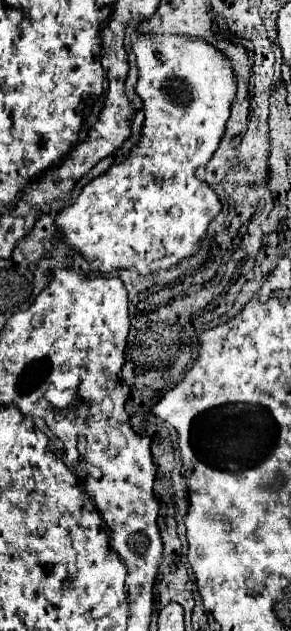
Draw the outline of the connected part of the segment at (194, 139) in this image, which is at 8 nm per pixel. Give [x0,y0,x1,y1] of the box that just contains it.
[54,31,236,275]

